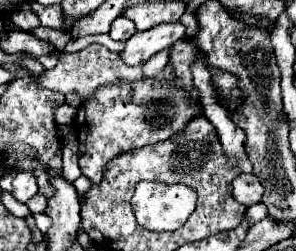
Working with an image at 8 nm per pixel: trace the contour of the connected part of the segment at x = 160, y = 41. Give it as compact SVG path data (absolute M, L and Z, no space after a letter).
M181 22L165 24L165 26L153 26L153 30L135 32L121 52L121 58L127 66L137 66L147 62L153 54L173 46L177 40L181 40L185 34L185 26Z

